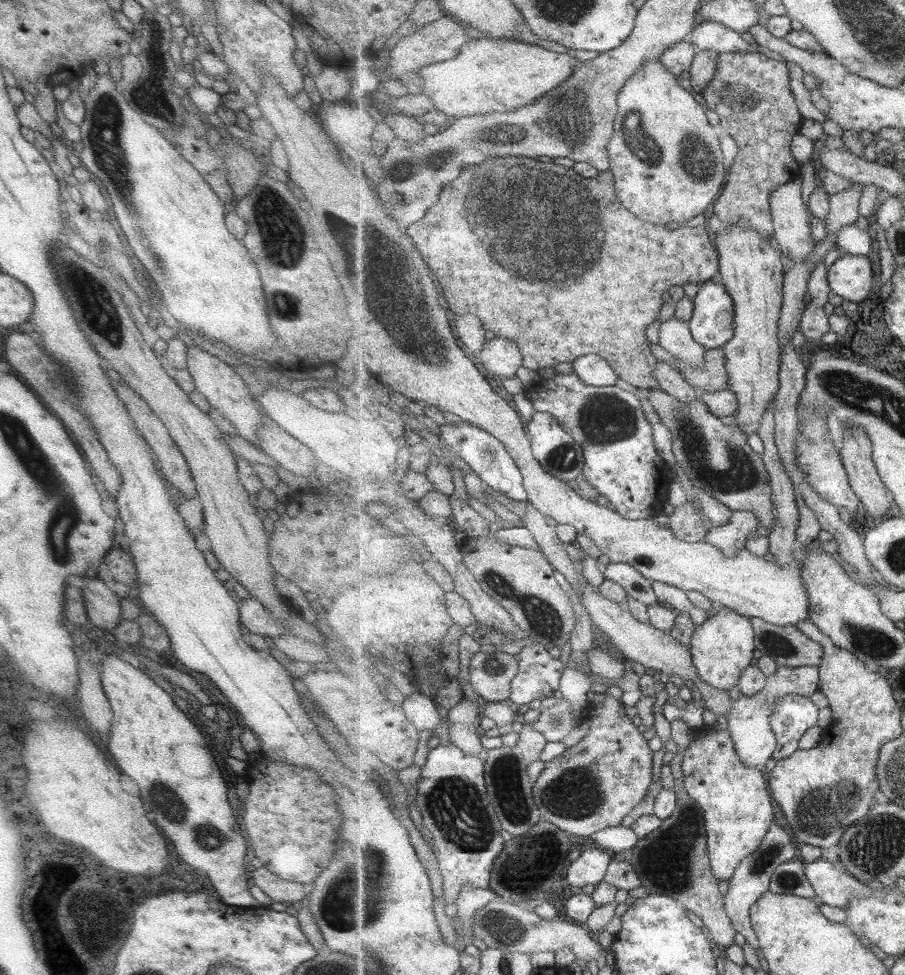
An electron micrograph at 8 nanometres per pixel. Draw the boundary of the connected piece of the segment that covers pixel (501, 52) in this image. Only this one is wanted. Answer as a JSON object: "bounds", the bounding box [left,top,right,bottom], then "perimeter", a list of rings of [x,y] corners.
{"bounds":[417,40,582,120],"perimeter":[[[472,40],[471,44],[463,46],[459,58],[431,63],[417,72],[424,83],[423,94],[431,98],[435,109],[455,120],[493,112],[514,112],[534,104],[553,88],[563,85],[573,75],[573,66],[582,64],[567,52],[559,53],[556,48],[547,50],[522,40]]]}

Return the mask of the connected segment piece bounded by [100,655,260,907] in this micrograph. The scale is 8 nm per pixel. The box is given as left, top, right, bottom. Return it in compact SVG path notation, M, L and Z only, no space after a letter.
M112 655L105 656L102 660L103 677L100 679L101 688L109 701L109 707L113 711L111 728L109 728L108 744L109 752L115 760L115 764L121 768L123 774L131 776L135 784L141 790L141 798L145 804L149 804L149 812L153 812L153 822L157 828L161 828L165 835L173 843L183 862L189 866L203 870L209 874L209 882L215 886L217 898L229 906L250 907L257 904L257 900L249 894L246 884L246 876L243 872L243 857L248 852L248 841L239 834L239 825L233 816L233 810L229 806L227 786L221 778L221 772L217 770L215 758L211 756L207 744L203 742L201 732L197 726L173 704L171 696L163 692L151 678L127 661Z

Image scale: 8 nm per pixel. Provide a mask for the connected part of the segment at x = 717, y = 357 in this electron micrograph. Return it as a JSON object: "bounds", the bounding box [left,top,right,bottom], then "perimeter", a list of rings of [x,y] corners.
{"bounds":[653,343,729,393],"perimeter":[[[659,343],[653,345],[653,352],[659,360],[675,365],[683,377],[696,389],[701,388],[710,393],[729,389],[729,376],[725,367],[727,359],[723,348],[707,350],[705,352],[705,366],[695,366],[695,368],[691,364],[677,360]]]}

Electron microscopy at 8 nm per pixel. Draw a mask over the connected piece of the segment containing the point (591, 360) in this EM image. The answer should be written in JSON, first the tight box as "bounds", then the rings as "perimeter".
{"bounds":[573,354,619,387],"perimeter":[[[587,354],[574,360],[573,369],[585,384],[598,387],[611,387],[617,384],[619,376],[605,358],[597,354]]]}

